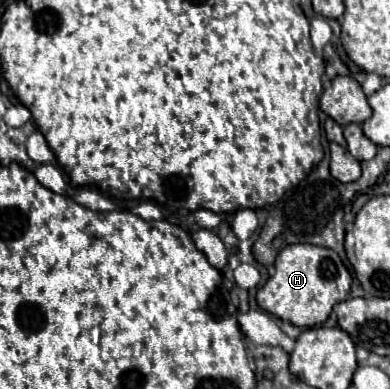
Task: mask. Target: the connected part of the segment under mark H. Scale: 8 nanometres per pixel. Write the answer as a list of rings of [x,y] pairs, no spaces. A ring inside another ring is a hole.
[[[291,244],[283,248],[275,258],[275,274],[257,292],[257,304],[261,310],[287,320],[299,328],[313,328],[323,324],[331,308],[349,296],[351,274],[343,266],[341,258],[331,248],[313,244]]]

